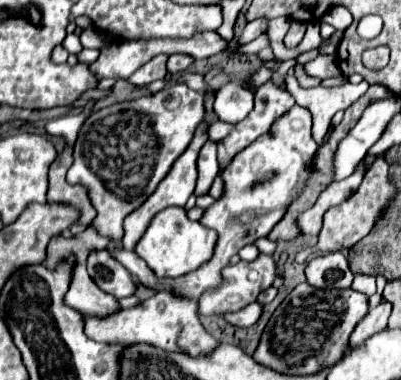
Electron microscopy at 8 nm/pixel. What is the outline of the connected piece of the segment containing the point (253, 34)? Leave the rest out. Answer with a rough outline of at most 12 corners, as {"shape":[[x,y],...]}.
{"shape":[[265,19],[249,21],[237,37],[245,45],[265,33]]}

